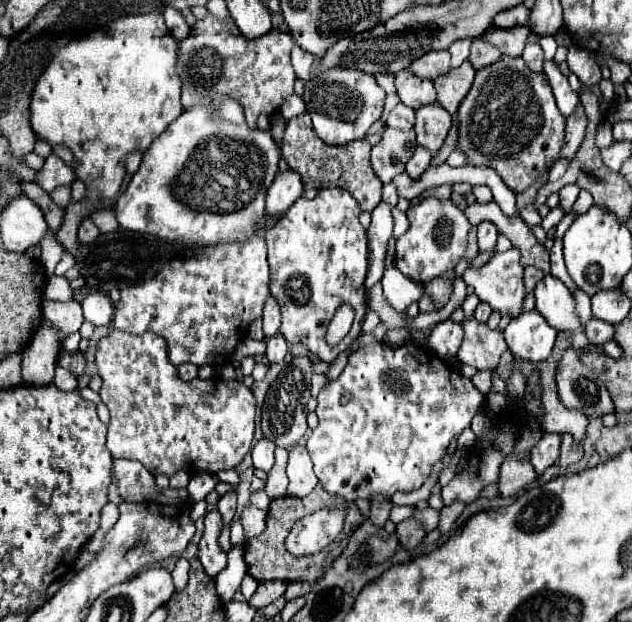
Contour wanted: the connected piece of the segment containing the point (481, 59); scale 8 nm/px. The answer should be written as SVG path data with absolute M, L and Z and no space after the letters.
M480 37L472 41L472 47L470 47L470 63L474 65L474 69L480 69L480 67L486 67L488 63L494 63L498 57L500 57L500 49L494 47L492 43L488 41L482 41Z

